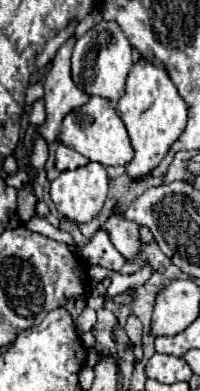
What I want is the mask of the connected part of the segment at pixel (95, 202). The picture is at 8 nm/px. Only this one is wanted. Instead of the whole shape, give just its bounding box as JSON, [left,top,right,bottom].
[50,163,108,223]

